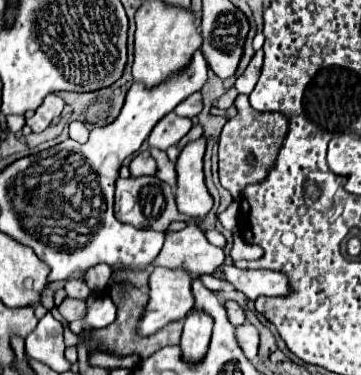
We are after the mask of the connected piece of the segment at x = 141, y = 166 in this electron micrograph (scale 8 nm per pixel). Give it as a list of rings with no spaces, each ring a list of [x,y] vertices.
[[[148,150],[140,152],[132,162],[130,162],[130,176],[138,178],[138,176],[156,176],[156,162],[150,156]]]

